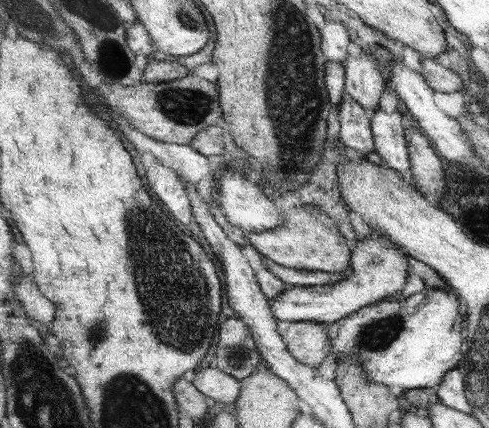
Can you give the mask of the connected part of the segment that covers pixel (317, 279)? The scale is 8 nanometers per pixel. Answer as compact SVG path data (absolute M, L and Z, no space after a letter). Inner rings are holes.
M259 252L259 256L263 264L270 269L278 278L281 278L285 283L295 286L324 286L331 285L344 280L346 272L331 273L324 271L309 271L306 269L293 269L282 266L277 262L271 261Z

